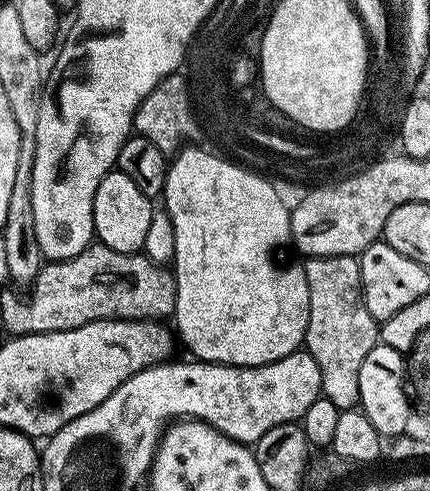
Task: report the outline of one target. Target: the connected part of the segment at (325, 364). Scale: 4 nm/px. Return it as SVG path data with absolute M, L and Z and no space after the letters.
M357 256L352 257L312 257L305 262L308 291L310 292L310 314L304 342L305 352L312 355L322 376L322 392L338 410L353 409L359 404L360 363L364 355L379 344L380 325L368 311L362 294L362 263Z

